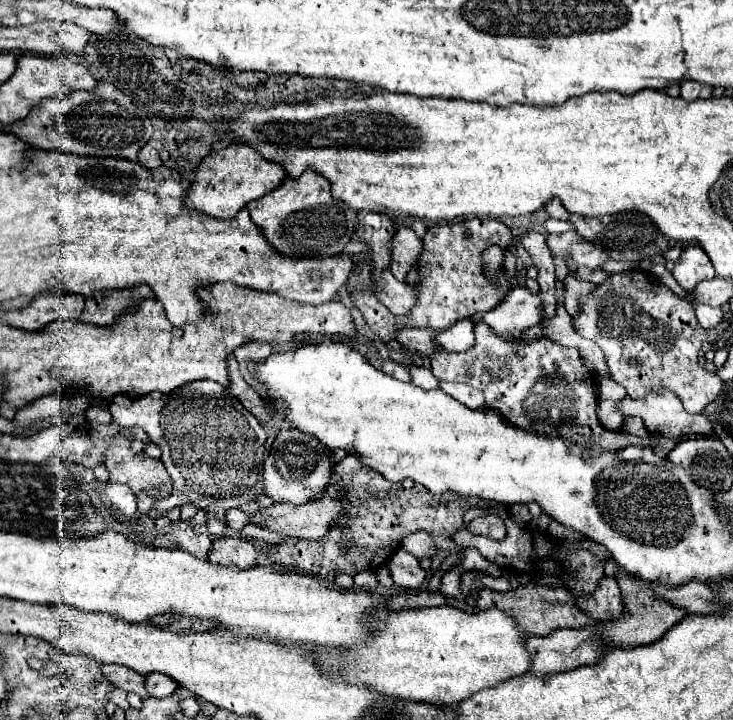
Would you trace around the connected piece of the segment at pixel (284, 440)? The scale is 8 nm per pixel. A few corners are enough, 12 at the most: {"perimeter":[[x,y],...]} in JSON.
{"perimeter":[[281,430],[263,462],[263,494],[305,504],[337,480],[331,450]]}

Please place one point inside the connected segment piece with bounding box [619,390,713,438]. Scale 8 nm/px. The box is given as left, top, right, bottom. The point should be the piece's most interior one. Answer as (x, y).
(661, 411)

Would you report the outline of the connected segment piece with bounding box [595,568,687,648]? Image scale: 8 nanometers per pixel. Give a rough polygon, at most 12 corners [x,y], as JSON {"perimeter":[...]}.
{"perimeter":[[617,568],[623,614],[597,626],[609,646],[659,640],[685,610]]}

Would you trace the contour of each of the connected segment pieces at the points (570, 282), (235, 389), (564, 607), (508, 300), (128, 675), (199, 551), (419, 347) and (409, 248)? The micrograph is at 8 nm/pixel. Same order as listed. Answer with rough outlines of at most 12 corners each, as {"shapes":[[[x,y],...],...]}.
{"shapes":[[[577,272],[563,280],[565,310],[575,316],[579,298],[591,294],[595,284]],[[233,354],[227,358],[231,394],[265,426],[267,404],[245,380]],[[539,584],[479,590],[477,608],[499,608],[533,636],[593,626],[575,596]],[[517,286],[479,320],[503,340],[541,322],[541,296]],[[103,664],[103,676],[125,692],[145,694],[145,676],[117,664]],[[191,528],[155,536],[153,546],[207,558],[211,540]],[[403,328],[395,340],[421,356],[435,354],[433,330]],[[409,226],[393,236],[391,274],[399,282],[417,260],[423,242]]]}

